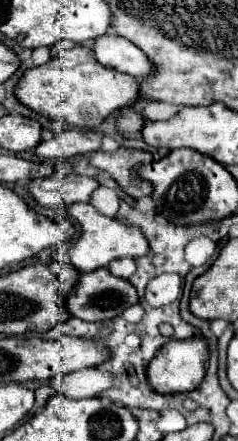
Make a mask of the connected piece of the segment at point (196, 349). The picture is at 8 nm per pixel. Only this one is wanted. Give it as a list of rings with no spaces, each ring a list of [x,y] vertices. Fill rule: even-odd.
[[[189,337],[189,339],[173,339],[159,349],[159,355],[149,363],[149,383],[155,391],[165,393],[179,393],[179,391],[193,391],[199,387],[205,375],[205,363],[209,361],[209,343],[205,337]]]

